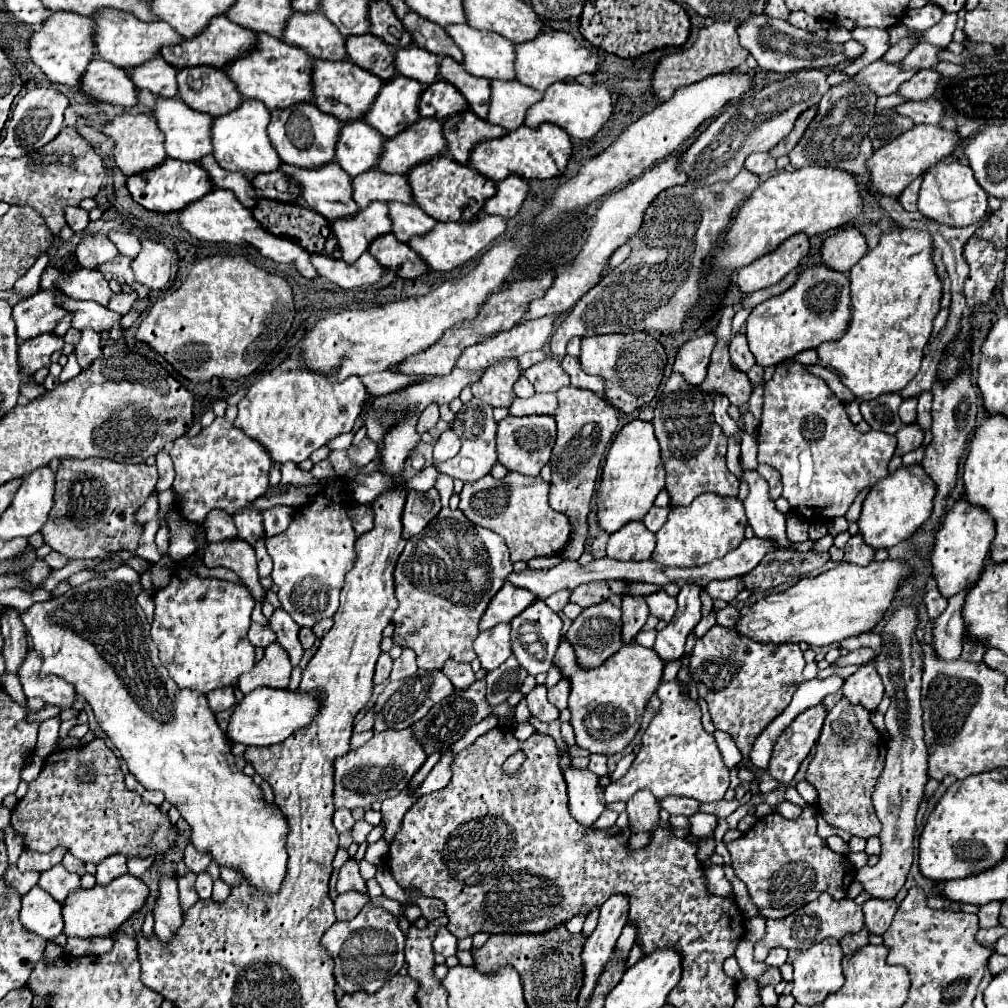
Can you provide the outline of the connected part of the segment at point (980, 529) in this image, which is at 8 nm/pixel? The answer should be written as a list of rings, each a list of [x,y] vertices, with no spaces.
[[[960,498],[944,516],[942,528],[936,534],[934,550],[932,550],[932,576],[936,578],[938,590],[942,592],[944,598],[954,596],[968,584],[976,580],[980,574],[984,560],[988,556],[990,544],[994,540],[996,528],[992,522],[992,516],[984,512],[980,506],[972,506],[966,498]]]

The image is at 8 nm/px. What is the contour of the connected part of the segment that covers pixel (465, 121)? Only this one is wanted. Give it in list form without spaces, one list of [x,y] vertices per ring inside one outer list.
[[[464,110],[444,120],[444,138],[448,144],[448,154],[456,162],[464,164],[468,164],[468,154],[478,142],[504,136],[504,132],[506,130],[502,126],[482,120],[472,110]]]

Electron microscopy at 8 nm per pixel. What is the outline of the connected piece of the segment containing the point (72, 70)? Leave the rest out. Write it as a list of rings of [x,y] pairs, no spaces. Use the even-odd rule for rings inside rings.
[[[66,10],[52,12],[50,18],[42,22],[40,30],[32,32],[28,40],[28,54],[30,60],[50,78],[50,82],[78,86],[88,62],[96,56],[92,44],[92,20]]]

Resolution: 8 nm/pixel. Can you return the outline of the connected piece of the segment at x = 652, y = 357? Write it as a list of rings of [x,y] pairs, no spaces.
[[[646,332],[636,334],[608,334],[608,336],[584,336],[580,352],[582,370],[598,374],[606,380],[604,396],[618,410],[630,414],[636,408],[646,406],[662,382],[662,368],[666,366],[666,352],[662,344]]]

